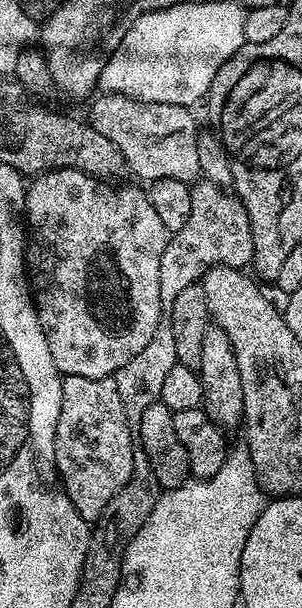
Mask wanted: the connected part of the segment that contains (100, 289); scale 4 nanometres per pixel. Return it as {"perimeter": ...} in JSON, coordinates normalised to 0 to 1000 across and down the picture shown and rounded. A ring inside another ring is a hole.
{"perimeter":[[[195,278],[192,281],[152,281],[146,288],[119,289],[93,303],[83,317],[83,350],[76,355],[79,365],[89,368],[89,405],[83,410],[83,438],[93,446],[96,464],[103,467],[103,484],[109,497],[123,508],[123,520],[136,530],[139,541],[149,543],[149,559],[156,567],[169,574],[169,594],[182,594],[192,612],[205,618],[258,617],[262,620],[315,620],[318,623],[354,623],[384,618],[387,609],[407,600],[421,600],[421,594],[434,594],[434,587],[447,587],[447,581],[464,581],[474,574],[474,567],[487,567],[487,561],[500,561],[500,554],[513,548],[513,541],[526,535],[526,528],[540,523],[540,513],[526,502],[526,429],[540,429],[540,410],[553,398],[553,382],[540,363],[526,363],[526,355],[513,350],[513,337],[500,337],[490,319],[477,313],[467,314],[454,308],[387,308],[401,304],[377,304],[361,298],[338,298],[331,294],[311,294],[305,288],[275,285],[262,278]]]}

